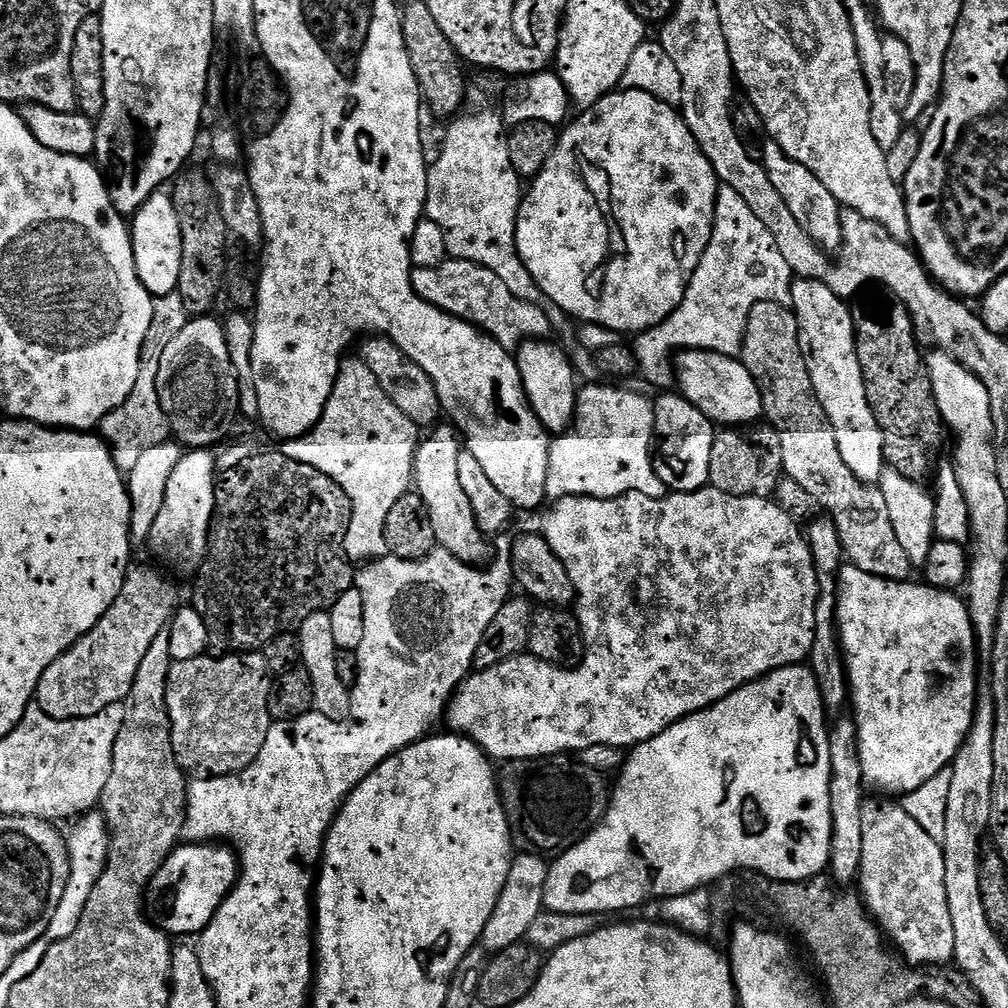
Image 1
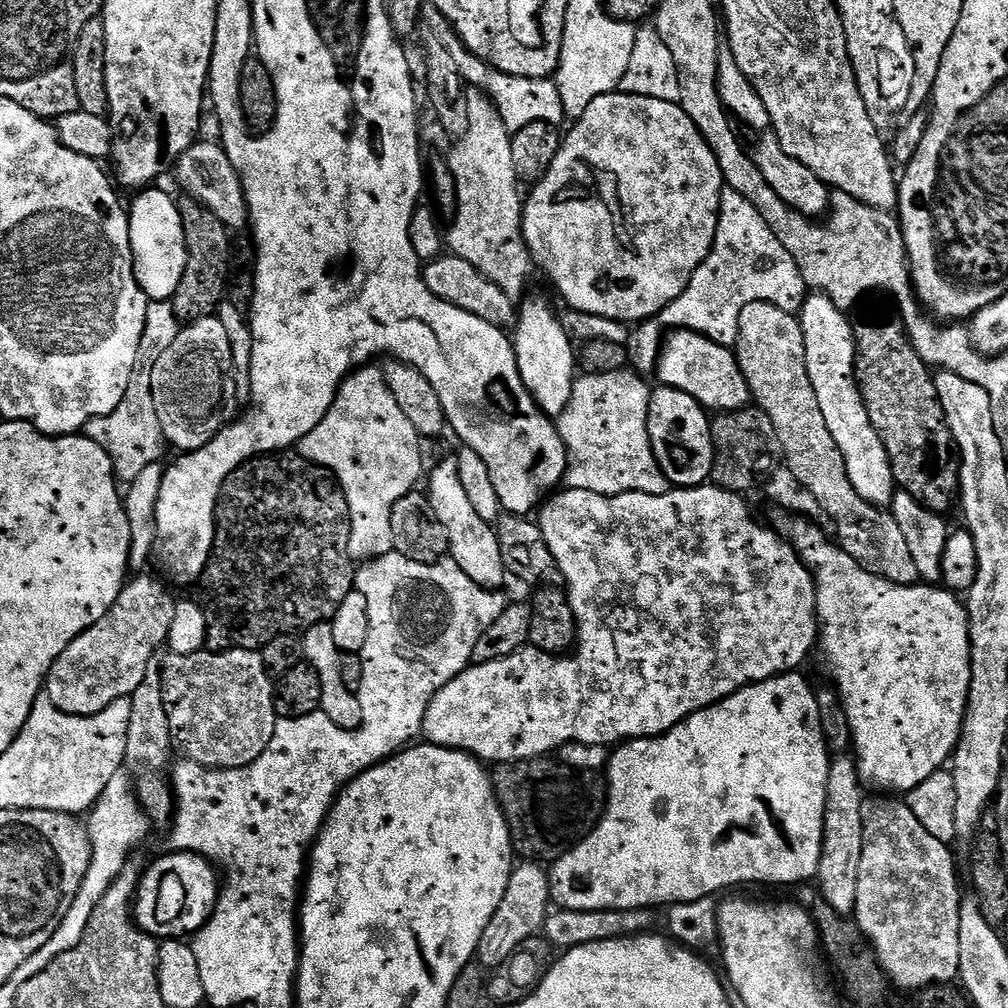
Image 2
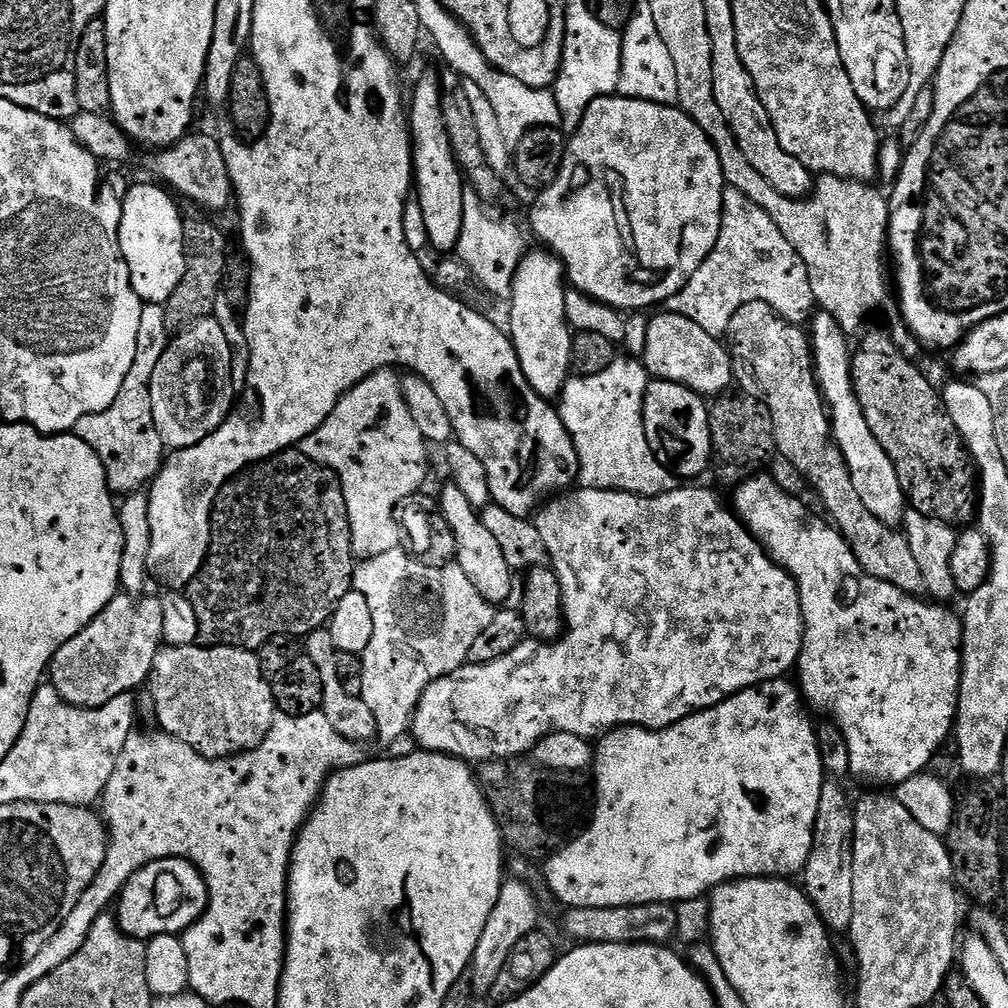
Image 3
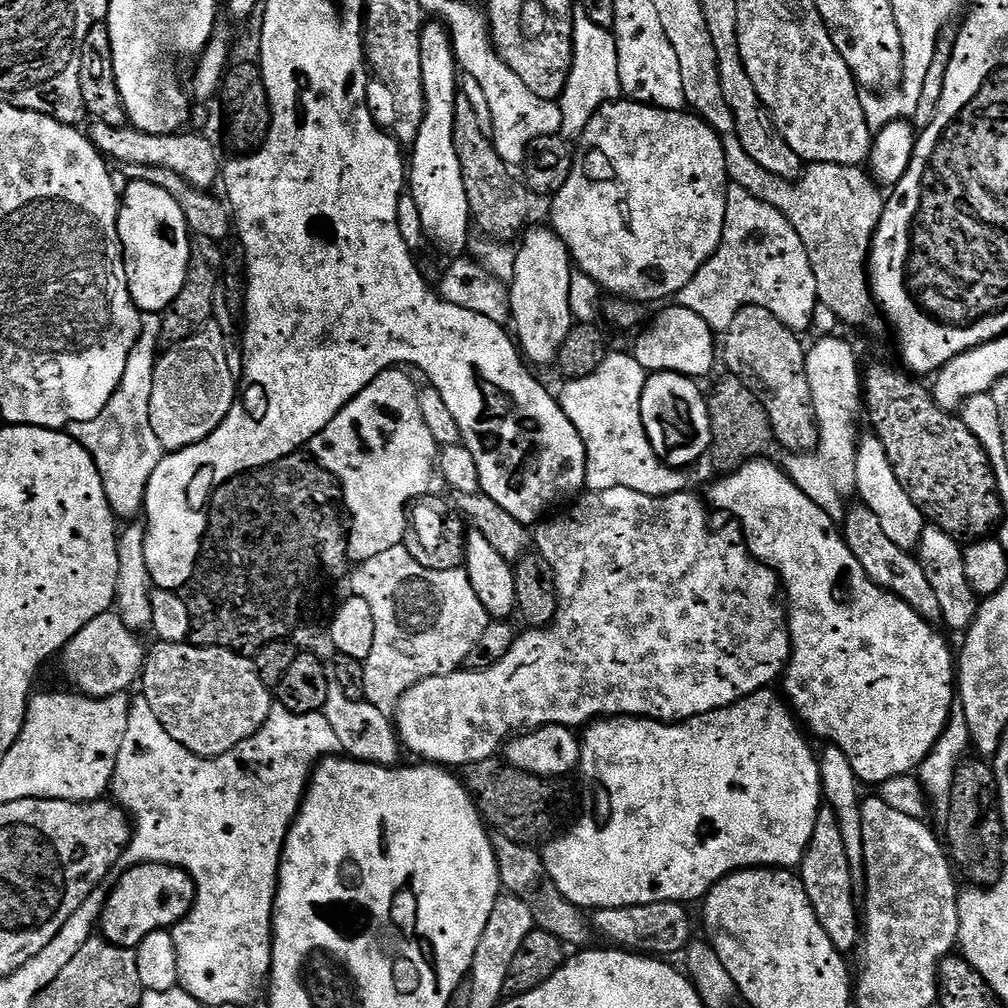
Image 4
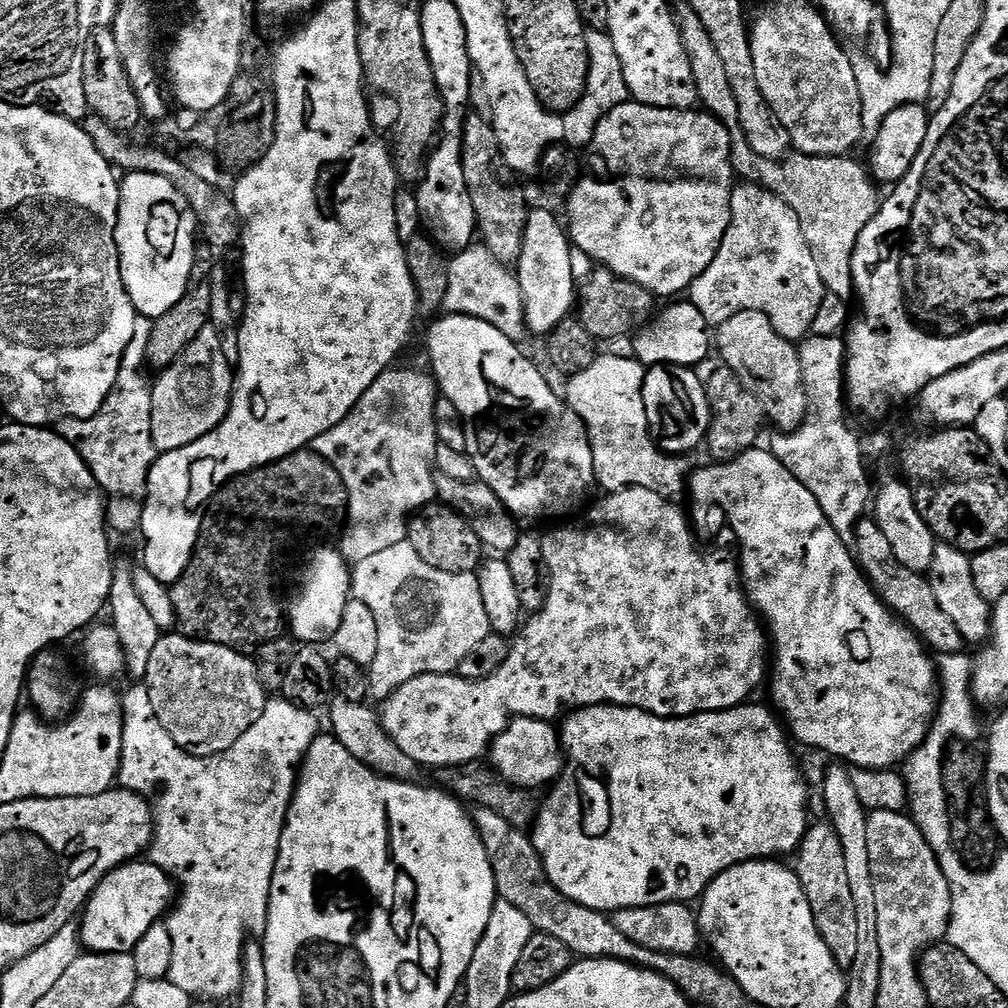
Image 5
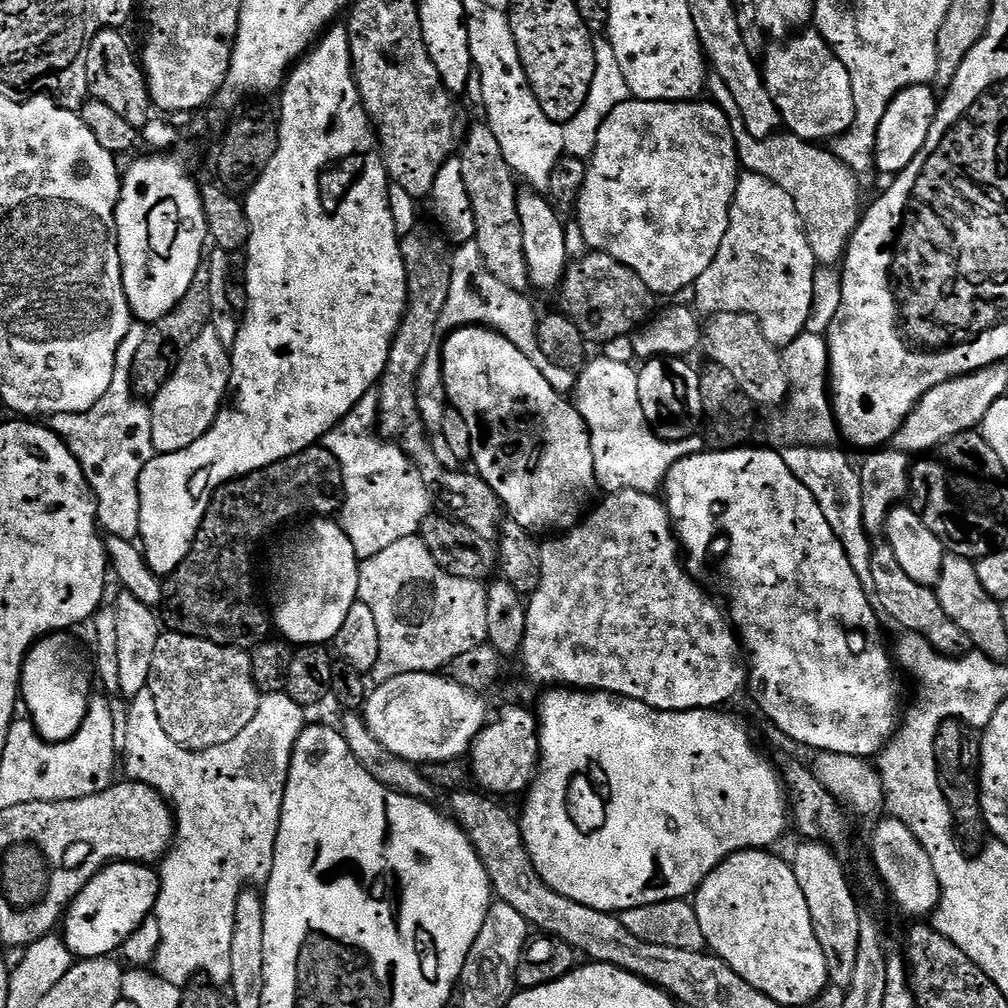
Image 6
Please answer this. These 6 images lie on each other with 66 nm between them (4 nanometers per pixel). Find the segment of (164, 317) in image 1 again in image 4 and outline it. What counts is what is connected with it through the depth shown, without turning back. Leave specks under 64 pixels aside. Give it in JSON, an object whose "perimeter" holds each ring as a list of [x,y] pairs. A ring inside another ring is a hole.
{"perimeter":[[[145,312],[141,315],[140,337],[138,342],[134,342],[134,350],[130,350],[130,358],[126,358],[126,371],[122,374],[122,382],[118,382],[110,402],[106,402],[106,410],[102,410],[98,418],[90,422],[78,422],[70,428],[70,435],[94,458],[98,474],[102,478],[102,486],[106,490],[106,498],[113,512],[120,518],[136,518],[141,515],[150,474],[158,470],[158,462],[162,462],[166,455],[162,442],[158,442],[158,434],[154,434],[154,426],[150,426],[150,394],[154,394],[154,370],[158,359],[156,344],[158,345],[160,340],[161,319],[161,313],[158,312]]]}

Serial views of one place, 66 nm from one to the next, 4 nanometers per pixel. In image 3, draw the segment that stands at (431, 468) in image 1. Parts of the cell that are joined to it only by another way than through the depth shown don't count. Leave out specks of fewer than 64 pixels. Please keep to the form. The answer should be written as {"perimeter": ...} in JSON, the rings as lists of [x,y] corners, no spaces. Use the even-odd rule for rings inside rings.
{"perimeter":[[[454,483],[445,484],[445,488],[438,492],[438,511],[446,518],[452,531],[452,542],[456,545],[454,563],[462,570],[468,587],[473,592],[482,594],[485,602],[493,606],[507,605],[514,579],[512,568],[506,566],[506,558],[502,558],[502,549],[498,547],[498,542],[480,521],[480,512],[470,502],[466,502],[466,494],[462,494],[462,490],[458,490]]]}

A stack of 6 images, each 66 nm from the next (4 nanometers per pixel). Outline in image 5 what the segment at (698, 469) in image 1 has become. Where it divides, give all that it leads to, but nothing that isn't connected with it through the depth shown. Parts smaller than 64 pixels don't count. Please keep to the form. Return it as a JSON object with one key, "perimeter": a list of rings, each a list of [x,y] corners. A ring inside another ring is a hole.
{"perimeter":[[[661,363],[649,367],[644,380],[644,400],[646,410],[646,422],[652,439],[659,445],[659,449],[674,457],[683,456],[685,453],[692,452],[705,443],[708,427],[710,426],[710,406],[708,405],[708,394],[706,384],[694,374],[691,367],[681,367],[679,364]]]}

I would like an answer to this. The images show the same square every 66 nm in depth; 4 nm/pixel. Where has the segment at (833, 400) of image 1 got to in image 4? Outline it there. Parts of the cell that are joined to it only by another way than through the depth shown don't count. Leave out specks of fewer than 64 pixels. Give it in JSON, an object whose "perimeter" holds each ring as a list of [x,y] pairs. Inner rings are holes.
{"perimeter":[[[875,434],[861,435],[856,445],[856,491],[860,496],[859,503],[870,509],[874,518],[878,518],[886,538],[894,542],[894,546],[916,550],[926,525],[923,514],[913,502],[912,495],[898,482],[894,474],[894,466],[890,466],[890,458],[882,446],[879,436]]]}

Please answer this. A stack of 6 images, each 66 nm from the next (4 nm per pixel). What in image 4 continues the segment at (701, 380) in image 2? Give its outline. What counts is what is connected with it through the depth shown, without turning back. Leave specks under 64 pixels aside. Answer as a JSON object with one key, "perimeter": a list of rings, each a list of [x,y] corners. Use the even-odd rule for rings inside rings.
{"perimeter":[[[677,304],[669,305],[650,324],[650,326],[635,340],[632,353],[639,364],[647,372],[676,372],[684,376],[701,378],[708,375],[718,360],[718,346],[714,344],[715,332],[704,318],[692,310],[686,310]]]}

